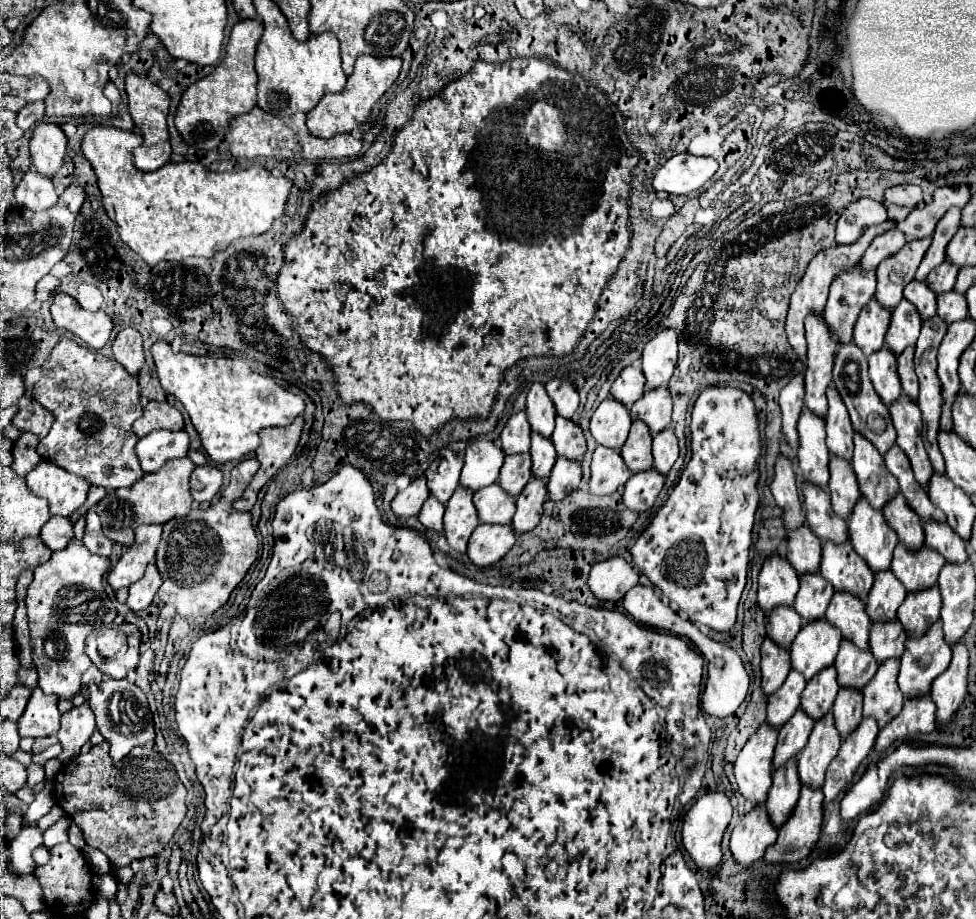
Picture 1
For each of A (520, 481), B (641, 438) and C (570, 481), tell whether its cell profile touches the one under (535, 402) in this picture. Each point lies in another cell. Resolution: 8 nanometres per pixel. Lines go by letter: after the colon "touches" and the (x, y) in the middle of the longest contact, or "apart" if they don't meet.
A: apart
B: apart
C: apart

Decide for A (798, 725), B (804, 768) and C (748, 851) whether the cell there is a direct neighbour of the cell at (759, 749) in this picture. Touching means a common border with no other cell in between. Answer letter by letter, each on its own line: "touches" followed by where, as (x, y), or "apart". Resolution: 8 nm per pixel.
A: touches (774, 748)
B: apart
C: touches (755, 806)

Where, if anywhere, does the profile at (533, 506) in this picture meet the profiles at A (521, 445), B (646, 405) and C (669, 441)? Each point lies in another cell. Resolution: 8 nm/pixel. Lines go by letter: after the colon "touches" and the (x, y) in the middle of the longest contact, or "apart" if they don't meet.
A: apart
B: apart
C: apart

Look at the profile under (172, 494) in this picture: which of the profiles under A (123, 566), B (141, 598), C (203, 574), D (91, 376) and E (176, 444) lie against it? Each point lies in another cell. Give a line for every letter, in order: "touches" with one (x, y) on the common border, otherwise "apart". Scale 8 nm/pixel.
A: touches (138, 528)
B: apart
C: touches (177, 516)
D: touches (127, 486)
E: touches (164, 463)

